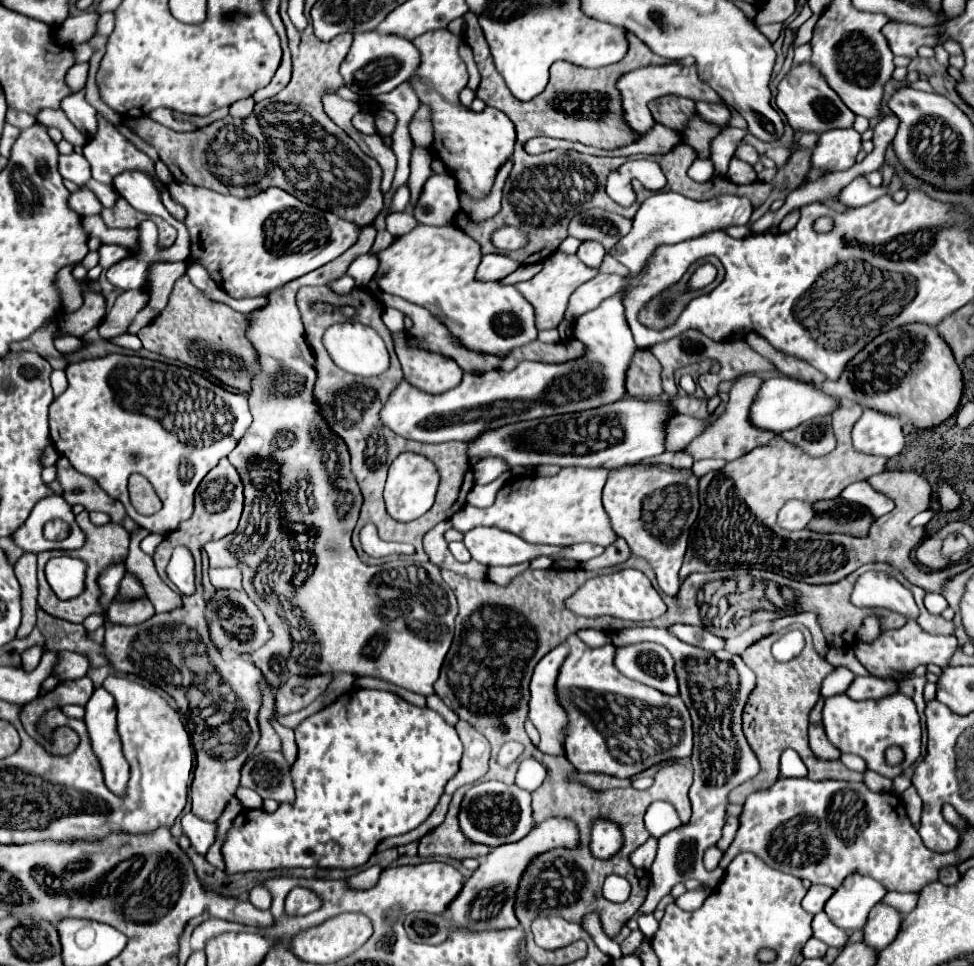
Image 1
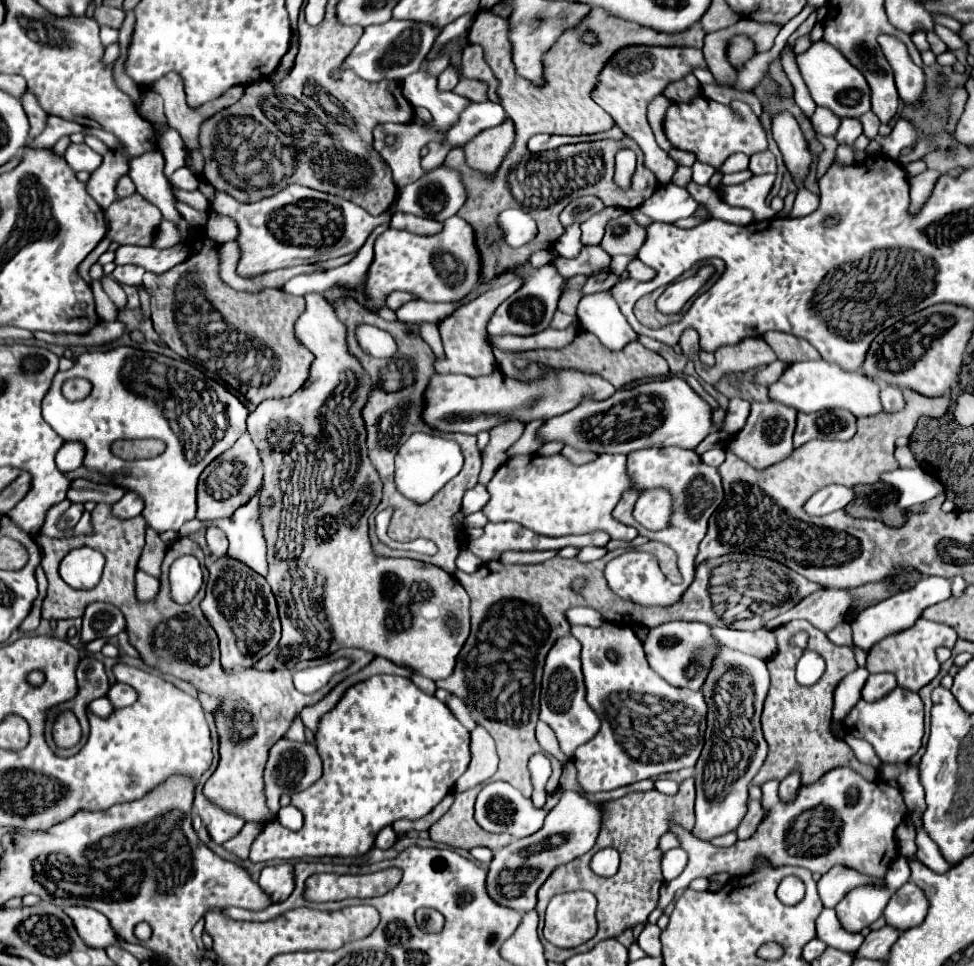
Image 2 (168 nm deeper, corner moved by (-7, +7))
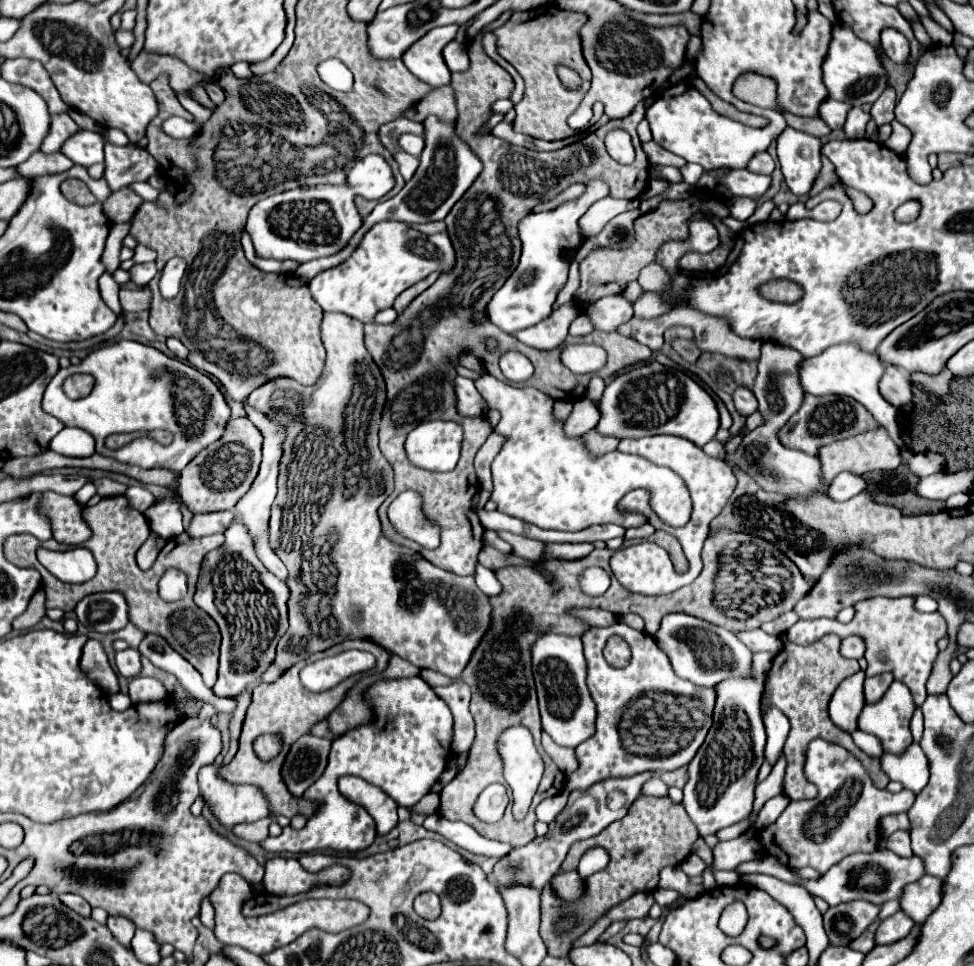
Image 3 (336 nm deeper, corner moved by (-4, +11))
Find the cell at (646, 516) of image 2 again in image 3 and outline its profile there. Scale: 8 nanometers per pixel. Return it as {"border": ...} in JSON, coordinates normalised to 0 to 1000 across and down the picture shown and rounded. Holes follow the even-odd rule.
{"border":[[[501,387],[491,391],[487,400],[501,420],[515,429],[507,445],[520,455],[505,478],[505,518],[511,522],[513,530],[563,549],[595,551],[610,542],[626,540],[649,547],[663,542],[663,534],[657,530],[637,530],[634,520],[647,507],[665,505],[671,518],[671,530],[678,538],[690,545],[702,545],[706,540],[710,526],[706,507],[688,484],[674,482],[661,472],[634,466],[608,472],[598,453],[583,453],[579,449],[579,437],[571,435],[567,427],[569,412],[550,402],[528,402]]]}

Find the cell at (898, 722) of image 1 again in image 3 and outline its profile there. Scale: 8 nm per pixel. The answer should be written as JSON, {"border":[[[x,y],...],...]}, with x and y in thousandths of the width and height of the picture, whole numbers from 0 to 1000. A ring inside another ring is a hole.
{"border":[[[916,706],[903,727],[887,731],[881,745],[881,754],[885,758],[901,762],[906,766],[908,776],[924,781],[936,768],[932,752],[938,733],[940,731],[932,712],[924,706]]]}

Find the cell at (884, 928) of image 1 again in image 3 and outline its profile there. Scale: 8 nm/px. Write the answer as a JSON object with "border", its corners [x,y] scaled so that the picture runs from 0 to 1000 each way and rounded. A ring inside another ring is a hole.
{"border":[[[947,907],[940,915],[934,915],[928,921],[928,928],[924,928],[926,942],[940,952],[940,957],[947,957],[953,946],[957,946],[965,934],[967,934],[967,915],[969,911],[961,907]]]}

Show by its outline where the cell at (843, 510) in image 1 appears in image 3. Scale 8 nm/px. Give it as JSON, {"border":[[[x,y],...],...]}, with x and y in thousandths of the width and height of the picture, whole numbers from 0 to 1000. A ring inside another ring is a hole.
{"border":[[[924,480],[920,487],[901,487],[891,489],[891,509],[895,509],[901,522],[914,522],[924,526],[928,532],[955,532],[967,530],[971,520],[959,520],[940,511],[943,493],[934,489],[930,480]]]}

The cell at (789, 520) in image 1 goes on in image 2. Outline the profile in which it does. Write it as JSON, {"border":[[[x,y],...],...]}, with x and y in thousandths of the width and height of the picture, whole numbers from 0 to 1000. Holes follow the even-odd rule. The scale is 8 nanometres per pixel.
{"border":[[[847,503],[841,509],[837,509],[826,522],[824,528],[831,534],[847,534],[851,530],[868,526],[876,518],[876,507],[868,503]]]}

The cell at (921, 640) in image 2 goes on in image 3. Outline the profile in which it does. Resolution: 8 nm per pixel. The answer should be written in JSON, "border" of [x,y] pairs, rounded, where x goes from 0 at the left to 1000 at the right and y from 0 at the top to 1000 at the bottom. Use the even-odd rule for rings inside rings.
{"border":[[[897,617],[897,619],[883,621],[881,625],[877,625],[875,644],[864,646],[852,640],[819,642],[807,654],[807,663],[821,667],[821,669],[830,669],[838,665],[840,660],[844,660],[846,656],[860,656],[863,661],[877,658],[877,656],[883,658],[889,667],[889,685],[891,685],[889,700],[914,696],[918,704],[924,704],[934,712],[938,729],[947,731],[947,725],[951,723],[949,708],[953,704],[953,696],[957,694],[957,683],[963,677],[961,665],[969,660],[973,654],[971,654],[969,640],[963,634],[947,636],[938,629],[938,617],[928,617],[928,619]]]}

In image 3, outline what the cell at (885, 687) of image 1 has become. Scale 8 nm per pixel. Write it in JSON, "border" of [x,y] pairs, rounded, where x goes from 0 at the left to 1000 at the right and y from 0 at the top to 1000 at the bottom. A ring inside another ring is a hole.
{"border":[[[901,698],[901,700],[889,702],[889,706],[887,706],[887,720],[889,720],[889,727],[891,727],[891,729],[901,727],[901,725],[910,718],[910,714],[914,712],[916,704],[918,704],[918,702],[916,702],[914,698]]]}

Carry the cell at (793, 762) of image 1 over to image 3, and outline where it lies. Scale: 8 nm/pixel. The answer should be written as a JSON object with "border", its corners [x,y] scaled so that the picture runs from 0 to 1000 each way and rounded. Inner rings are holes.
{"border":[[[805,822],[789,828],[789,830],[782,834],[782,839],[778,841],[776,857],[778,857],[778,859],[784,859],[784,857],[789,857],[791,853],[795,853],[795,851],[799,849],[799,845],[803,843],[803,839],[809,834],[809,830],[811,830],[811,828],[809,828]]]}

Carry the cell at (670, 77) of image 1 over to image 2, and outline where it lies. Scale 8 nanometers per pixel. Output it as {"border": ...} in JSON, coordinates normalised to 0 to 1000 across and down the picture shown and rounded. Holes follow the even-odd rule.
{"border":[[[648,48],[640,50],[640,54],[633,54],[631,60],[625,62],[625,66],[619,70],[615,79],[615,91],[611,91],[611,106],[631,124],[631,128],[648,141],[656,153],[662,159],[662,170],[668,174],[677,186],[677,190],[687,190],[689,182],[695,174],[691,164],[681,157],[666,133],[664,126],[664,110],[666,106],[681,95],[681,91],[693,83],[699,83],[701,79],[709,77],[714,70],[726,72],[726,64],[722,60],[720,52],[714,50],[664,50],[664,48]]]}

